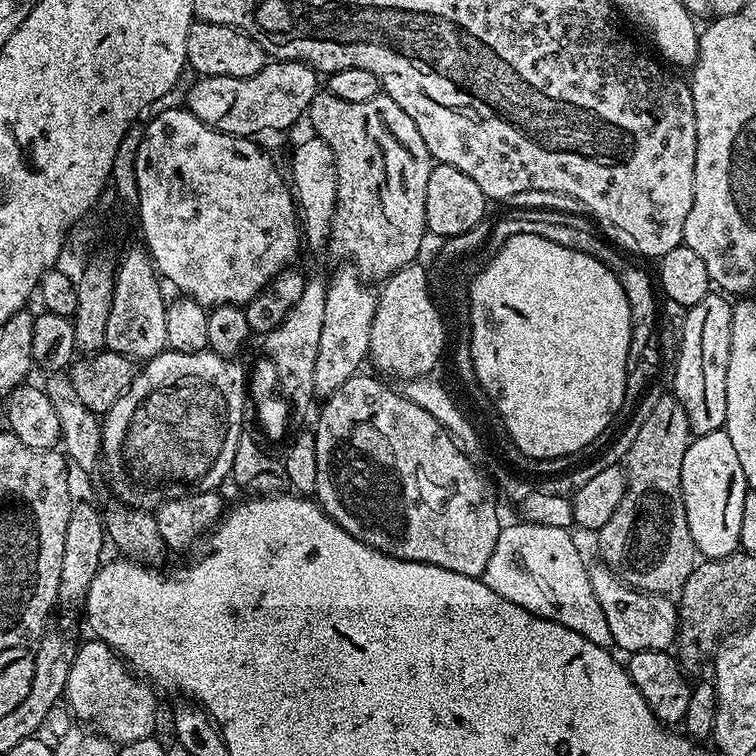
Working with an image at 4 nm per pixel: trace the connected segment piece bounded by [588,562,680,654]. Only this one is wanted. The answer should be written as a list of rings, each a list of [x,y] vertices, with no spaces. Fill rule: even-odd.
[[[603,562],[593,563],[588,570],[590,586],[594,590],[594,598],[602,606],[602,614],[606,614],[606,623],[610,625],[610,634],[614,634],[614,645],[621,648],[624,654],[641,652],[642,650],[669,651],[676,642],[676,627],[680,624],[680,613],[675,603],[671,604],[668,596],[658,596],[651,592],[639,592],[631,584],[625,584],[616,573],[610,571],[608,565]]]

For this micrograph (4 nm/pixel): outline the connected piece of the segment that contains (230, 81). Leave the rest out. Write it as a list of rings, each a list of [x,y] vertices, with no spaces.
[[[281,60],[279,62],[265,63],[258,74],[250,78],[230,78],[229,76],[200,76],[197,84],[188,92],[186,107],[193,112],[203,124],[209,124],[219,132],[225,132],[231,136],[259,137],[259,132],[280,132],[288,128],[296,119],[303,117],[308,111],[310,102],[316,97],[318,85],[316,85],[318,73],[309,64],[303,64],[300,60]]]

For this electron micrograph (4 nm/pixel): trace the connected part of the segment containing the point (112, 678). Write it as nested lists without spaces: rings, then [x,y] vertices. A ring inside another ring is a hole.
[[[89,638],[84,645],[80,644],[76,649],[73,664],[70,666],[70,674],[66,681],[63,699],[70,709],[71,715],[77,716],[77,721],[91,726],[102,736],[107,736],[113,744],[119,746],[138,742],[142,738],[152,736],[156,728],[156,696],[151,683],[145,682],[139,675],[134,674],[133,669],[122,659],[119,652],[115,652],[110,645],[103,640]]]

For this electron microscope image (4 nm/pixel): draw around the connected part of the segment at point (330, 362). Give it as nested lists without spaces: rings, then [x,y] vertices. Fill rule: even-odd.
[[[344,266],[333,280],[327,281],[328,293],[326,294],[326,314],[322,321],[322,339],[318,344],[318,362],[314,364],[315,395],[320,398],[331,396],[342,382],[357,375],[361,371],[360,363],[369,359],[368,347],[370,346],[370,326],[374,322],[376,313],[375,291],[371,292],[369,285],[357,275],[351,267]]]

